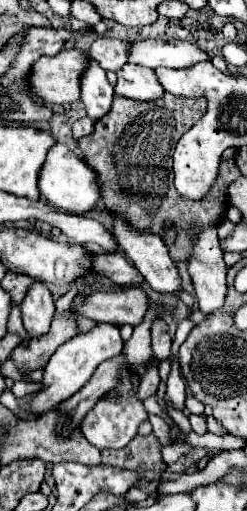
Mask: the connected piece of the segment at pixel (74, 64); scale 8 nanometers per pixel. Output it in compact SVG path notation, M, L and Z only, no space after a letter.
M79 49L61 51L57 57L41 57L31 71L31 89L47 105L75 103L81 95L81 75L87 63L89 55Z

